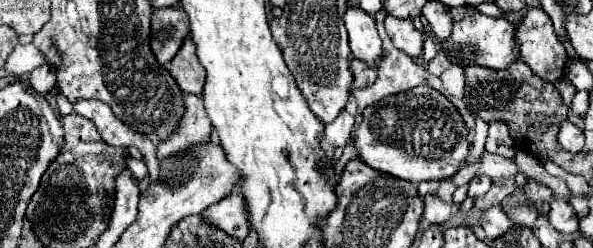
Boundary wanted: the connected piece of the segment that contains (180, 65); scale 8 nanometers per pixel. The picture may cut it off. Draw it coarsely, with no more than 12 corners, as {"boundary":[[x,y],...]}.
{"boundary":[[190,38],[170,72],[184,94],[202,94],[206,72]]}

